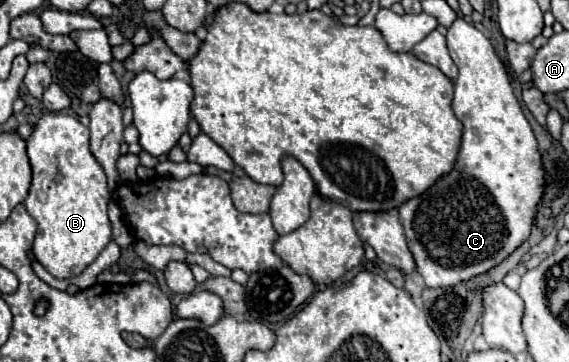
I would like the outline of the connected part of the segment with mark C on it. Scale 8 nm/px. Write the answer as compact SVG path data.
M456 18L448 28L446 42L450 56L460 70L454 82L452 100L452 110L464 126L460 152L448 174L440 176L422 196L410 198L398 208L410 252L416 260L416 270L430 288L466 282L506 260L530 236L534 226L534 208L538 208L538 200L542 200L542 184L546 182L542 180L542 156L538 156L538 142L534 140L534 132L514 96L506 68L496 56L488 36L464 18Z

